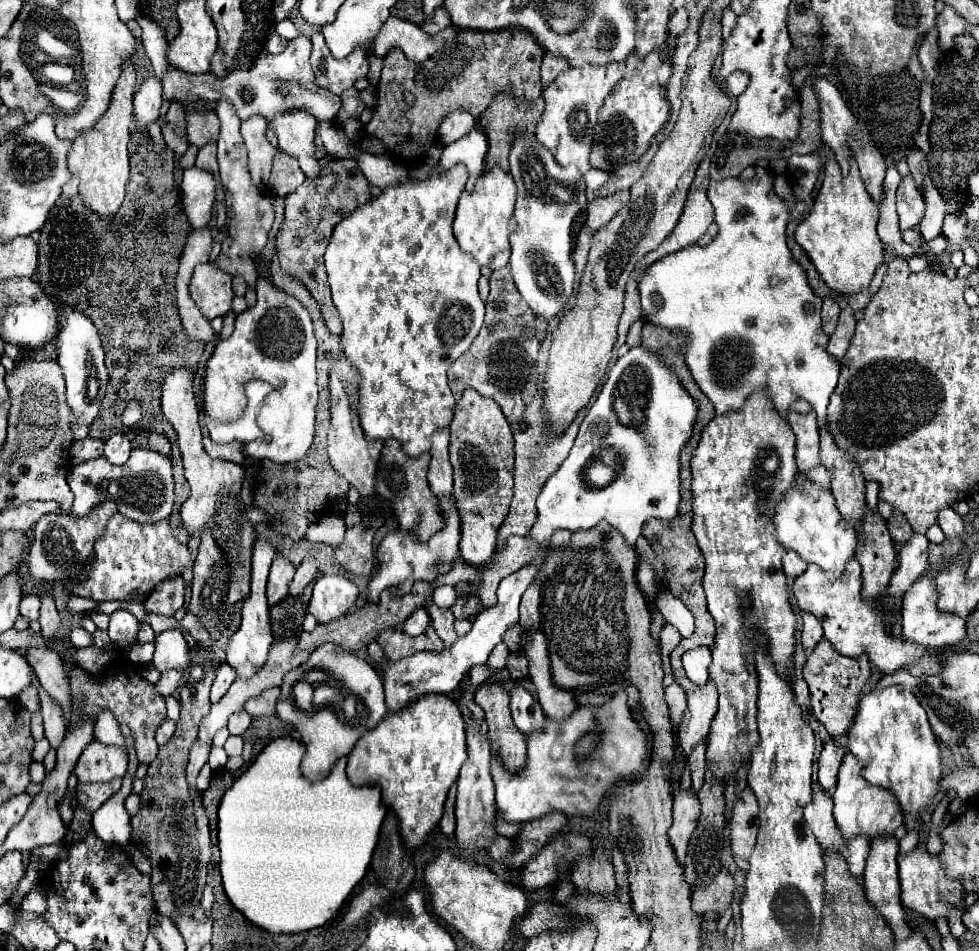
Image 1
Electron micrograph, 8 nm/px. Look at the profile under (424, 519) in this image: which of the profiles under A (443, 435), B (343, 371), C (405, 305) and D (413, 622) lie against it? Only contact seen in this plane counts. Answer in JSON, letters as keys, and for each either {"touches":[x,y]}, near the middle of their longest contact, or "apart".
{"A":{"touches":[427,479]},"B":{"touches":[378,468]},"C":{"touches":[403,449]},"D":"apart"}

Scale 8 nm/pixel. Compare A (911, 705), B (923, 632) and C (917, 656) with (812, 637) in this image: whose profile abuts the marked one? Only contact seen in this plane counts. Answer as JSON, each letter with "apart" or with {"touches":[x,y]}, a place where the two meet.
{"A":"apart","B":"apart","C":{"touches":[817,620]}}

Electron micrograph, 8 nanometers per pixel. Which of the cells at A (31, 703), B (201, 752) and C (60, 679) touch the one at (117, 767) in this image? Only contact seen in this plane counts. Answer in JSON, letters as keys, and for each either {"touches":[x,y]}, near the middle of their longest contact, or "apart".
{"A":"apart","B":"apart","C":"apart"}

